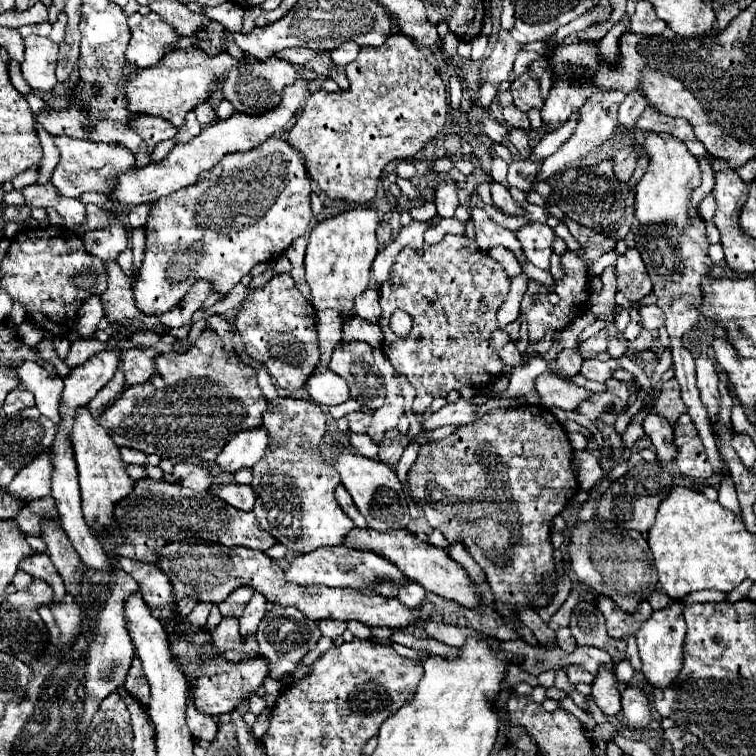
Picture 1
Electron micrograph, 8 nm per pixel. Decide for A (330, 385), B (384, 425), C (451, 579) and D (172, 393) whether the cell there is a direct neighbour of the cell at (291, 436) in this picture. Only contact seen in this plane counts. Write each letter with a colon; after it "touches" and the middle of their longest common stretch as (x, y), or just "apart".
A: touches (316, 403)
B: apart
C: touches (347, 534)
D: touches (258, 387)

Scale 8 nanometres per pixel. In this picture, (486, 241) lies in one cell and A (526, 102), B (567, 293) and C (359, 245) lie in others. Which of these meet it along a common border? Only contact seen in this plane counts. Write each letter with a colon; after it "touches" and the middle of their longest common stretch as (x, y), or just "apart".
A: apart
B: apart
C: apart

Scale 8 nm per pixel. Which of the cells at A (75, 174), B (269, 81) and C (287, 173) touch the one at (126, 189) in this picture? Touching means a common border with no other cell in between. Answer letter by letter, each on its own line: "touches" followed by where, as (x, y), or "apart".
A: touches (118, 174)
B: touches (274, 107)
C: touches (210, 168)

